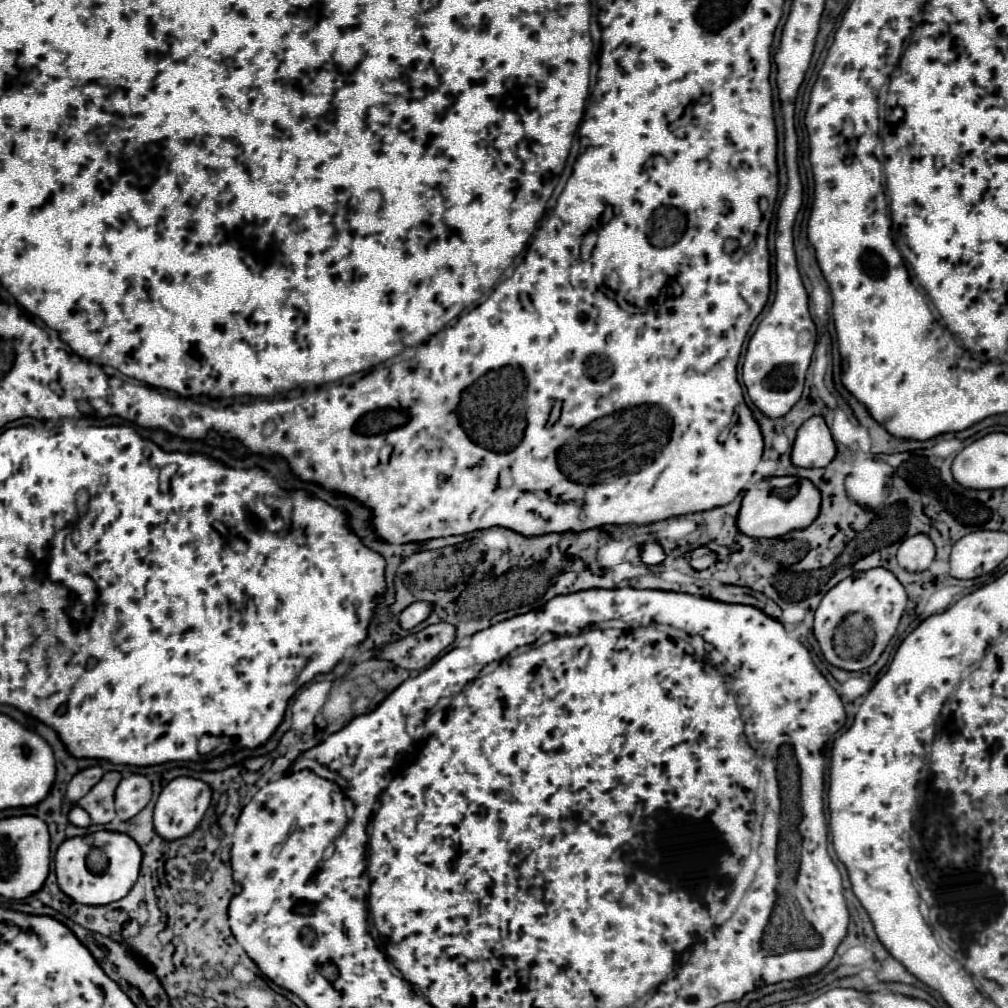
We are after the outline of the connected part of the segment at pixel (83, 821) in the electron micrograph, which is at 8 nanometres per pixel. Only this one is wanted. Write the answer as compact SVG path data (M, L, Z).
M73 808L73 810L69 812L69 822L71 822L71 824L75 824L75 826L81 826L81 828L91 826L89 814L87 814L83 808Z

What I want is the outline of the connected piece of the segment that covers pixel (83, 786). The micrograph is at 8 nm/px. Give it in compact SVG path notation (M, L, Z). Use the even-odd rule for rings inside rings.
M99 766L93 768L85 768L81 770L77 776L73 776L73 780L67 786L67 798L69 800L79 800L83 798L99 780L103 778L103 770Z

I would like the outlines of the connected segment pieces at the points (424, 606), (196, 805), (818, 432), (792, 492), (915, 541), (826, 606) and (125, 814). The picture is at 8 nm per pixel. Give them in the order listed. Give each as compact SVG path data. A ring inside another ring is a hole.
M415 602L415 604L411 604L409 608L405 608L401 612L399 624L401 624L401 628L411 630L411 628L419 626L423 620L427 620L431 612L433 612L433 604L429 604L429 602Z
M185 776L171 780L163 788L163 792L159 794L159 800L155 804L155 816L153 816L155 832L163 840L169 840L169 842L193 834L195 828L199 826L199 822L203 820L203 814L209 808L209 802L211 802L211 788L207 784L203 784L201 780L185 778Z
M813 416L801 424L791 450L791 462L801 468L823 468L835 456L833 436L821 416Z
M795 476L765 478L743 494L737 514L737 528L741 534L747 534L751 538L777 538L791 530L807 528L817 518L819 504L821 494L809 480Z
M917 534L917 536L903 540L899 546L899 552L897 552L899 566L903 566L909 572L927 570L931 566L933 558L935 558L935 546L929 540L929 536L925 536L925 534Z
M871 568L869 572L857 572L857 576L849 576L845 578L841 584L837 584L835 588L831 588L825 598L821 600L817 612L815 612L815 626L813 626L813 632L815 632L815 638L823 650L823 656L829 664L837 666L837 668L843 668L843 670L849 670L849 672L857 672L857 670L865 670L869 666L873 666L879 656L883 654L885 646L889 644L891 636L897 632L897 626L899 626L899 620L903 616L903 610L905 610L905 604L907 604L907 594L905 594L905 588L901 586L901 582L887 570L887 568ZM851 612L867 612L867 616L871 616L873 620L873 630L875 630L875 646L873 650L867 654L865 660L843 660L835 654L833 650L833 632L835 632L835 626Z
M131 774L121 778L115 790L115 810L119 820L123 822L131 820L147 806L149 800L151 800L151 782L147 780L147 776Z

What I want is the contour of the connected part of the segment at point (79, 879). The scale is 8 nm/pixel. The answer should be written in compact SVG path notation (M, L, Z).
M95 832L65 840L55 854L55 874L59 888L75 902L87 906L105 906L129 894L137 882L141 866L141 848L133 838L119 832Z

